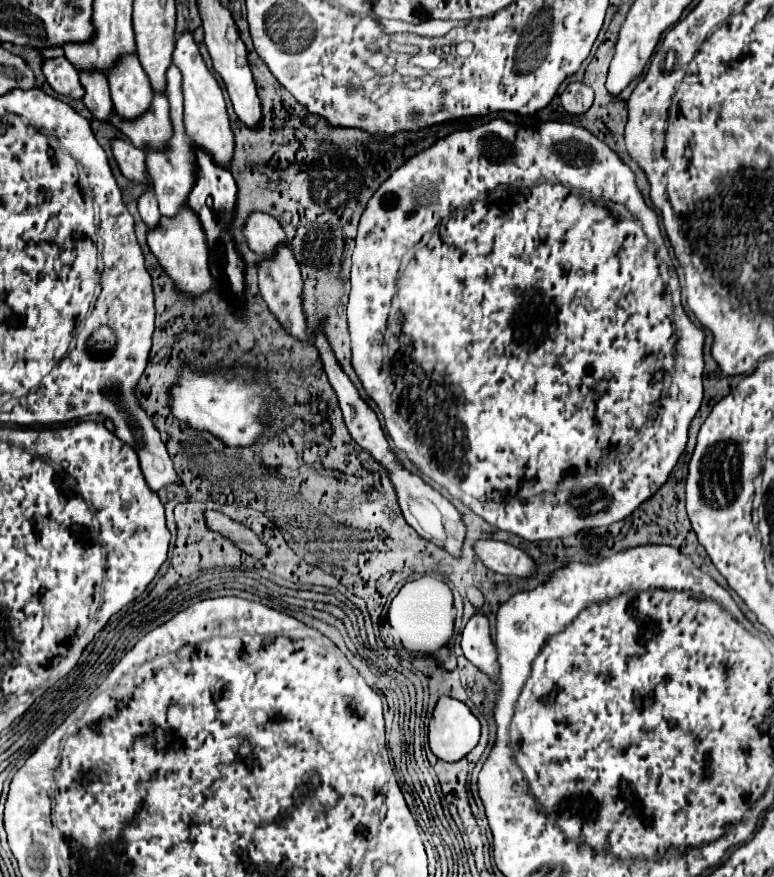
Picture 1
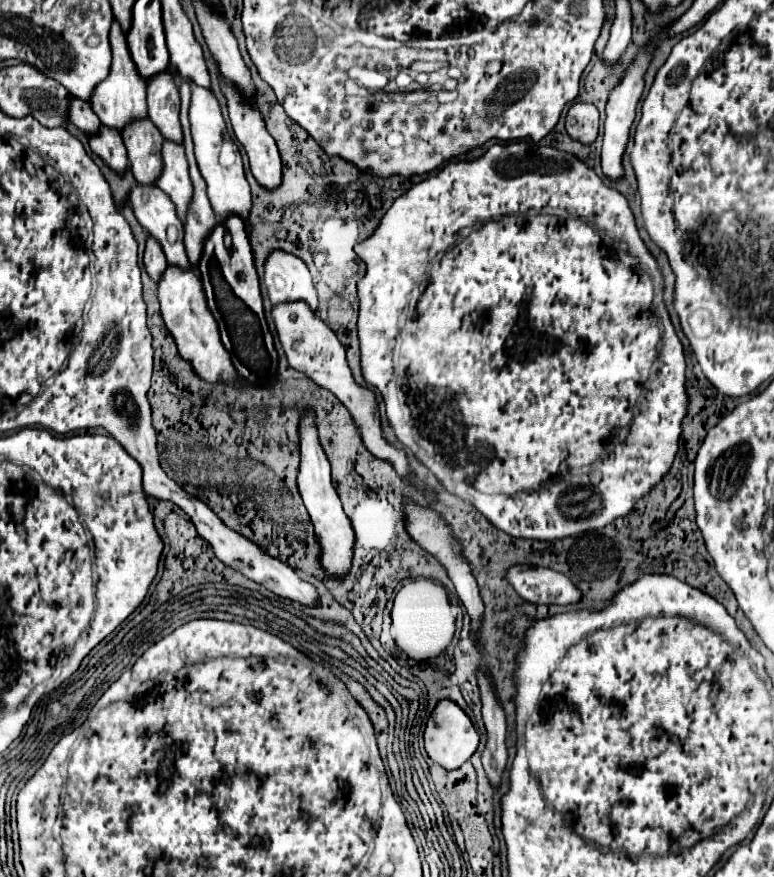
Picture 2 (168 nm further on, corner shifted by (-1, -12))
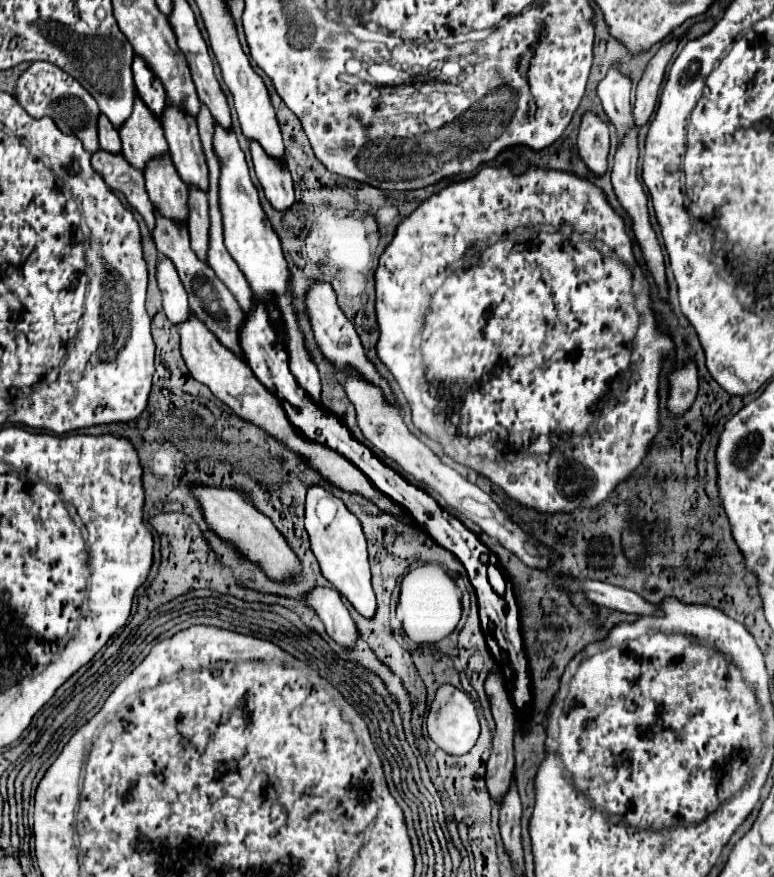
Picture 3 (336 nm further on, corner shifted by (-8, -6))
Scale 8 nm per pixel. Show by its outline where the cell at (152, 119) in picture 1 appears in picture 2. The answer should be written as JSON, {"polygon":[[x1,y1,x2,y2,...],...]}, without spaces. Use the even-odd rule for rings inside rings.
{"polygon":[[169,140,163,142,163,172,157,186,171,198,179,220,185,222,185,212,189,210,189,200,193,198,193,184,181,144]]}

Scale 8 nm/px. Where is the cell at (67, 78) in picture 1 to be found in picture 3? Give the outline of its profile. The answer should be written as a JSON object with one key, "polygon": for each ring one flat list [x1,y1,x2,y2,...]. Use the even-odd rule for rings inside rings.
{"polygon":[[104,114,98,116,98,140,100,148,114,154,120,152,120,138,116,134,116,128,112,126,112,122,108,122,108,118,104,118]]}

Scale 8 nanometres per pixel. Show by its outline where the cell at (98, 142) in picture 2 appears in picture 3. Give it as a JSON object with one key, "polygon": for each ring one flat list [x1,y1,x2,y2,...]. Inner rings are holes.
{"polygon":[[96,150,92,156,92,166,100,176,104,176,104,182,126,196,126,200,144,216,148,228,154,228,154,214,152,214,152,202,144,190,144,176,142,170,134,168,124,154,110,154,106,150]]}

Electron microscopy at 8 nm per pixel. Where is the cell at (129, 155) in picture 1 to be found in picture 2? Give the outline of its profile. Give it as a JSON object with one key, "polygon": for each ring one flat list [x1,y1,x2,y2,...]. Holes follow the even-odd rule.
{"polygon":[[135,184,135,188,131,190,129,200,131,200,137,222,147,230,147,234,151,238,155,238,161,244,163,254,167,256,167,264,177,264,177,268,189,268,191,262,185,256,185,244,183,244,185,230,183,230,181,220,175,214,175,208,173,208,173,202,169,200,169,196,165,196,165,192,161,192,161,188,157,188,157,186,139,186,139,184]]}

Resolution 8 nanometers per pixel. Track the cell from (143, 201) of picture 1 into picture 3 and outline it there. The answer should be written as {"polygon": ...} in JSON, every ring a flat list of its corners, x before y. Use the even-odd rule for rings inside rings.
{"polygon":[[164,256,158,260,156,280,158,280,158,286,162,290,166,316,172,320,172,324,182,322,188,316,188,310,190,310,186,290,184,290,180,278,178,278,176,266,172,266,172,262]]}

